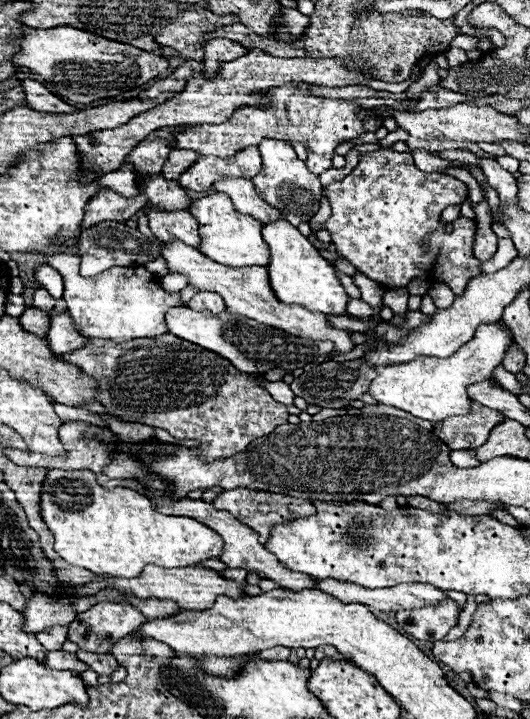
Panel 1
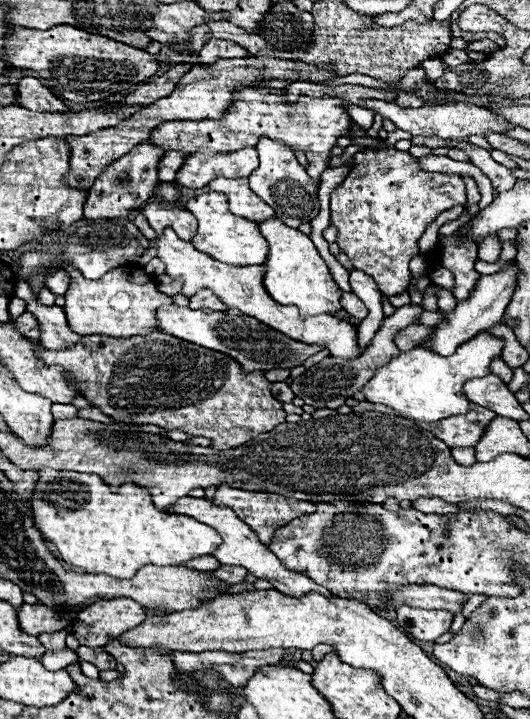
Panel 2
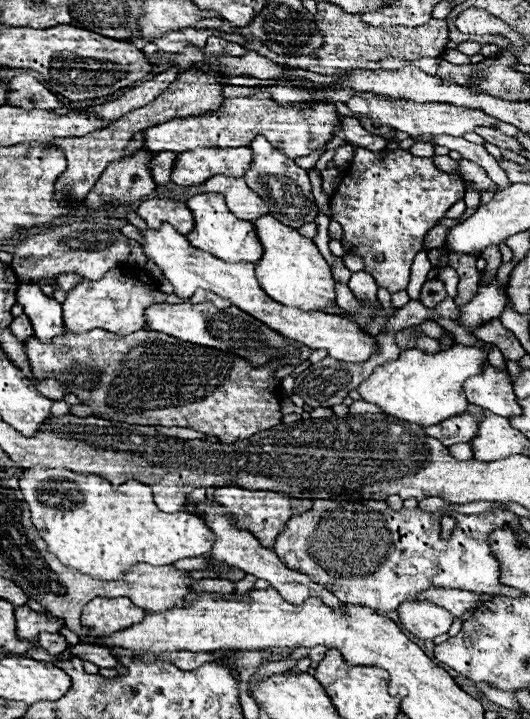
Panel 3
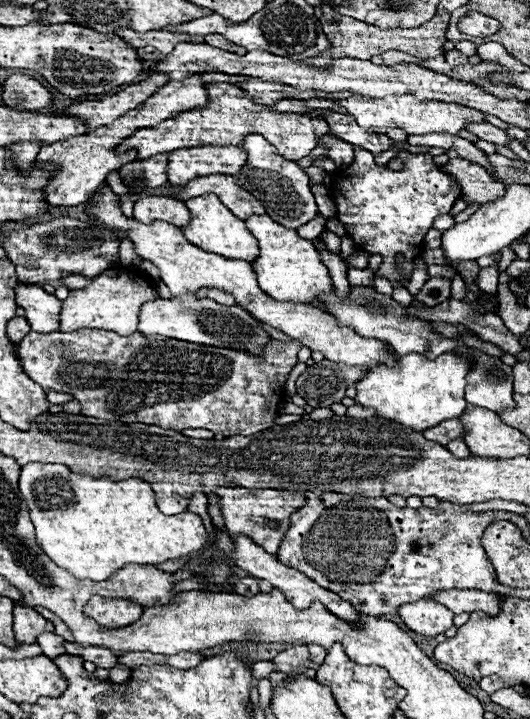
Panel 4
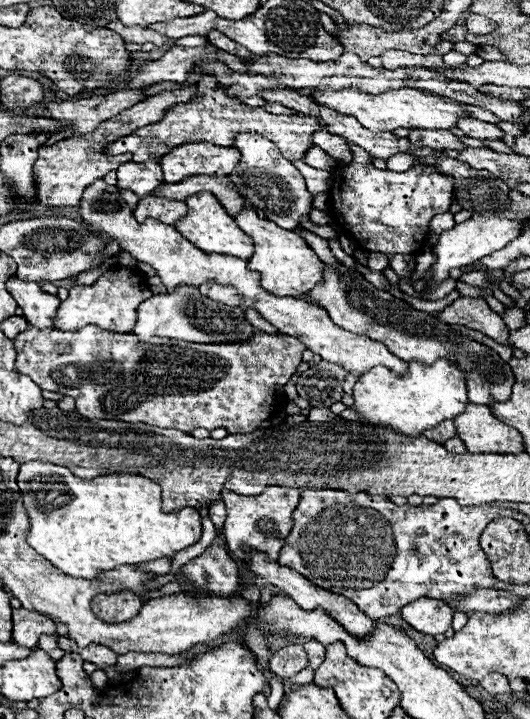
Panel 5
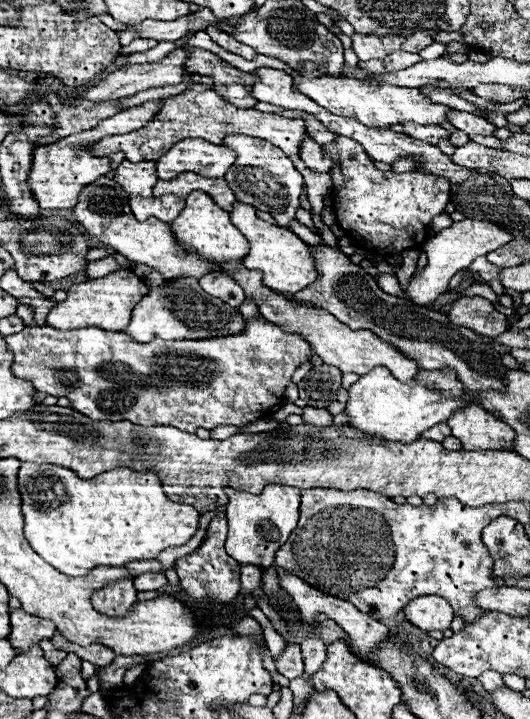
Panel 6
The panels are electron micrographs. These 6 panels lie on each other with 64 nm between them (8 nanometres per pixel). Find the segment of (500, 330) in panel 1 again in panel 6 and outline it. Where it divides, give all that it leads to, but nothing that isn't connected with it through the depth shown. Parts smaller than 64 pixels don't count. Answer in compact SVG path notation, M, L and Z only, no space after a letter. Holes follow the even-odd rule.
M372 368L372 372L360 376L360 380L350 386L350 398L344 412L348 414L348 426L352 424L352 428L364 432L366 436L410 444L412 440L418 440L424 430L446 422L454 410L468 406L464 404L462 388L464 386L460 380L456 380L454 372L420 370L416 382L404 384L396 380L386 368ZM424 382L432 384L432 388Z

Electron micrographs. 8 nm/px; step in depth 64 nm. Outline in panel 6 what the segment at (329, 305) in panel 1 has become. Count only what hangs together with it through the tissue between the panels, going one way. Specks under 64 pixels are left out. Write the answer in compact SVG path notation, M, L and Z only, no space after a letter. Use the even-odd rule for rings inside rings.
M234 202L234 208L230 212L230 218L232 218L234 226L250 242L250 252L248 252L248 256L242 258L242 266L248 268L248 270L260 270L262 272L262 284L266 288L278 292L278 294L300 292L300 288L306 288L308 284L312 284L312 280L316 278L316 268L312 264L308 244L302 242L288 228L274 226L274 224L268 224L268 222L260 220L254 212L256 210L252 206L242 204L242 202Z

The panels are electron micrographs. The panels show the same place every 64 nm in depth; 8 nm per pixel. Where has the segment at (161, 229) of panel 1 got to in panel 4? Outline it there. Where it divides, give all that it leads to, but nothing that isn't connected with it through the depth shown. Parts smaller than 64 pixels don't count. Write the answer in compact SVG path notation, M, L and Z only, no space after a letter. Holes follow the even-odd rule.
M146 196L136 202L134 218L142 224L150 224L154 220L164 220L164 222L180 228L180 224L186 224L190 220L190 212L184 204L180 204L178 200L172 200L168 196Z

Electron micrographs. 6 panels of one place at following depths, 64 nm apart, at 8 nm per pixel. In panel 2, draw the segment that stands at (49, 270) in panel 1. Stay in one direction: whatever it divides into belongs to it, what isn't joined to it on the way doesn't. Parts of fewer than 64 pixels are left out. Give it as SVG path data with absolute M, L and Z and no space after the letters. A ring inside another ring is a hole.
M58 270L58 272L54 272L54 274L50 272L50 274L46 276L46 282L44 282L44 284L46 284L46 288L50 288L56 296L58 296L58 294L62 296L62 294L68 290L68 286L70 286L70 274L66 274L64 270Z

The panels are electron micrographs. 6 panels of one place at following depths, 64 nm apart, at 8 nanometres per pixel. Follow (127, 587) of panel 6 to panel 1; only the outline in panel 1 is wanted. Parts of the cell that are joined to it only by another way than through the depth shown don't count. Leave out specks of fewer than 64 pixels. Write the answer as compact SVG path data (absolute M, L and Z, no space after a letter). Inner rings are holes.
M100 602L96 606L92 606L90 610L80 612L74 618L74 622L68 626L68 640L76 642L82 650L106 654L108 648L112 648L112 644L116 644L120 638L132 634L144 622L146 622L144 614L128 602Z

